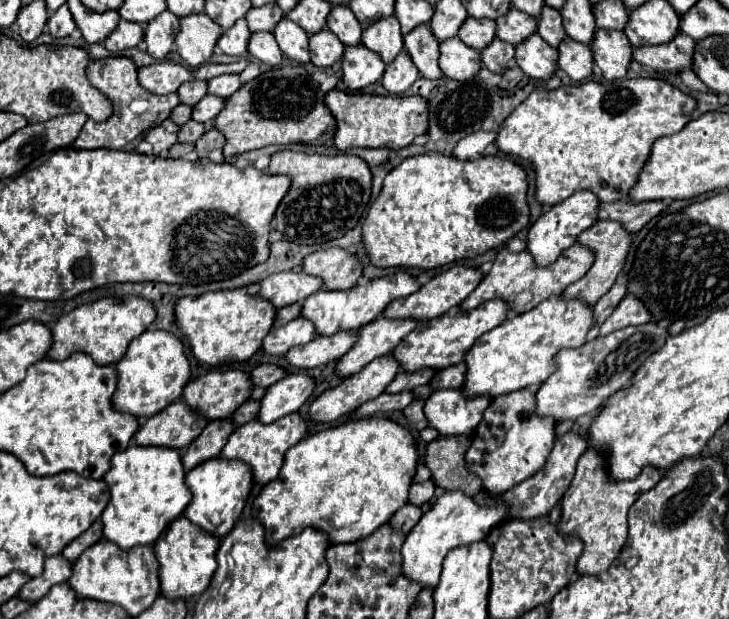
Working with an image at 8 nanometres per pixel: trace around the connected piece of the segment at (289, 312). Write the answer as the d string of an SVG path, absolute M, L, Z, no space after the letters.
M297 302L297 304L291 304L291 306L285 306L285 308L281 308L281 310L277 310L277 318L275 318L275 328L279 328L279 326L283 326L283 324L287 324L287 322L291 322L291 320L295 320L297 316L299 316L299 312L301 312L301 304Z

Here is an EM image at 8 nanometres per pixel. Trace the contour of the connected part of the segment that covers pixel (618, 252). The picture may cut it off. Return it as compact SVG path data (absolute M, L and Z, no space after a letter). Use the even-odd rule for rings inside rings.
M603 220L603 222L595 222L591 228L587 228L587 230L579 236L577 242L583 244L585 248L589 248L589 250L593 252L595 260L593 260L593 268L589 268L587 274L585 274L581 280L577 280L575 284L571 284L571 286L563 292L563 298L569 298L569 300L571 300L571 298L579 298L579 300L583 300L585 304L593 306L593 304L613 286L617 274L621 272L621 268L623 268L623 264L625 264L625 258L627 258L629 244L631 244L631 234L625 232L625 230L621 228L621 224L611 222L611 220Z

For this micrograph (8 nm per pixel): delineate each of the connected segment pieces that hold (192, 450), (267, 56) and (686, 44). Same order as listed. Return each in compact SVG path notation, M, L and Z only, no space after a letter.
M225 418L225 420L211 420L203 428L203 432L183 452L181 462L183 462L185 472L195 468L197 464L201 464L205 460L211 460L211 458L219 456L221 448L225 446L225 442L227 442L227 438L229 438L229 434L233 430L235 430L235 426L231 424L229 418Z
M259 32L259 34L251 34L249 40L249 54L253 58L257 58L259 62L263 62L265 66L279 66L283 62L283 54L277 46L277 40L271 32Z
M679 34L675 36L675 40L671 40L671 44L635 48L633 58L657 72L681 72L691 70L693 52L695 40L691 40L687 34Z

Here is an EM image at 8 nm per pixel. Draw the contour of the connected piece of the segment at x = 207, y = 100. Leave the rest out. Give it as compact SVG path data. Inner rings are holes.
M205 96L197 102L197 106L193 106L193 114L191 118L195 122L203 122L203 124L209 124L223 108L223 98L217 98L217 96Z

